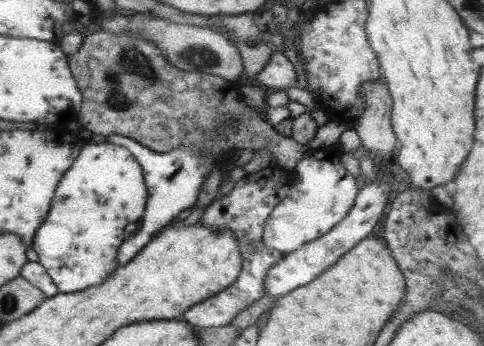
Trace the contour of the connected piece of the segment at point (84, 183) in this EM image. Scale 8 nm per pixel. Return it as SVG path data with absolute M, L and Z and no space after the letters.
M86 142L86 144L80 150L80 154L76 158L76 161L72 164L72 167L68 169L68 172L64 174L64 177L60 178L58 186L56 186L56 193L52 198L52 205L50 205L50 213L48 213L48 219L45 219L40 227L36 230L32 240L32 249L38 254L38 262L40 262L45 268L46 273L50 276L50 279L56 284L60 293L74 293L76 291L82 291L95 285L100 285L103 281L106 281L117 268L118 248L124 241L124 227L128 223L138 224L140 222L143 213L145 212L146 200L148 199L148 192L146 190L146 181L144 180L144 174L142 174L142 168L135 157L128 152L128 149L121 147L120 145L113 145L112 143L94 143Z

